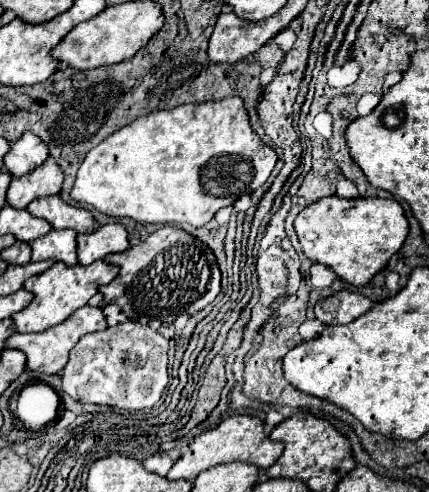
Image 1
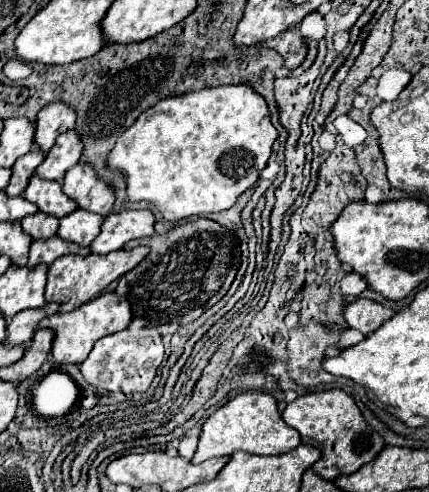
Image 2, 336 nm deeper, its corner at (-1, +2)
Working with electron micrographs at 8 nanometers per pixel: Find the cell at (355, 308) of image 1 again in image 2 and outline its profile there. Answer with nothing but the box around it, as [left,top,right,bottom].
[345,298,395,336]

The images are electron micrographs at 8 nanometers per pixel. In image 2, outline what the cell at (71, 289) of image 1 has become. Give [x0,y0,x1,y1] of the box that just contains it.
[45,246,149,306]

